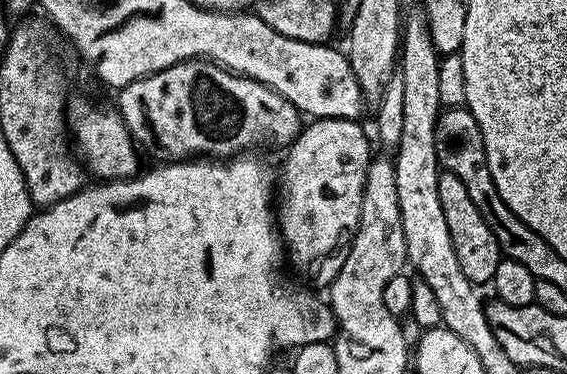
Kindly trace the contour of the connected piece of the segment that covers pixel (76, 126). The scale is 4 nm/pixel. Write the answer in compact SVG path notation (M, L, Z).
M71 97L66 104L66 121L72 135L73 149L83 167L95 174L95 179L115 182L121 178L133 178L139 173L139 147L117 109L97 106L90 98Z

